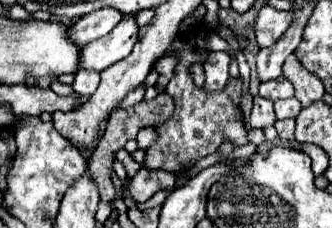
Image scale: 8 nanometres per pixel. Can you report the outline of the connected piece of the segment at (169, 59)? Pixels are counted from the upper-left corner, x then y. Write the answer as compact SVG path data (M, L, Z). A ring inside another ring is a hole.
M175 53L163 56L154 65L155 70L159 73L159 79L155 86L164 90L165 85L168 84L170 78L173 76L173 71L178 63L178 57Z

